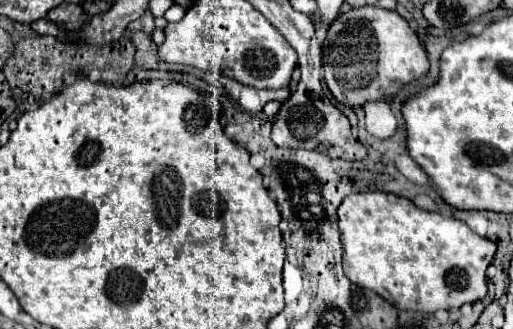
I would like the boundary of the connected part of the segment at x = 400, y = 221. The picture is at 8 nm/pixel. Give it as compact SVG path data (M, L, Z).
M386 192L350 194L340 204L338 218L344 246L342 268L346 278L360 288L374 290L392 306L414 312L436 312L474 304L486 296L486 268L494 258L496 244L472 232L464 222L456 218L446 218L438 212L422 210L412 200Z

